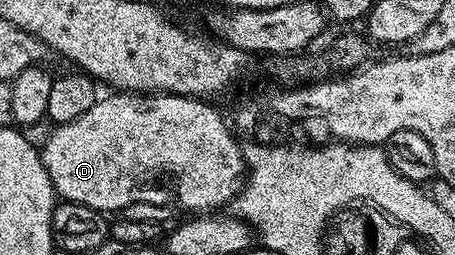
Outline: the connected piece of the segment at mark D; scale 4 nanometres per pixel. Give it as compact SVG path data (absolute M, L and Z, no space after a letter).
M108 93L105 97L97 98L96 103L90 109L86 109L86 113L82 113L82 117L78 117L69 123L61 123L53 126L52 132L48 135L48 140L45 141L44 147L40 151L40 159L46 165L46 173L50 173L50 181L52 188L56 191L57 196L61 200L77 203L78 205L86 205L90 209L101 213L109 213L108 211L123 212L125 207L129 207L132 203L159 203L167 204L168 191L164 187L159 187L158 184L152 183L156 179L156 174L173 175L180 184L176 187L176 195L180 198L180 203L185 207L188 213L212 213L223 205L231 204L232 200L240 194L246 182L246 164L244 162L244 152L241 144L236 144L237 136L224 124L224 119L211 106L211 102L194 99L190 95L173 95L171 93Z

